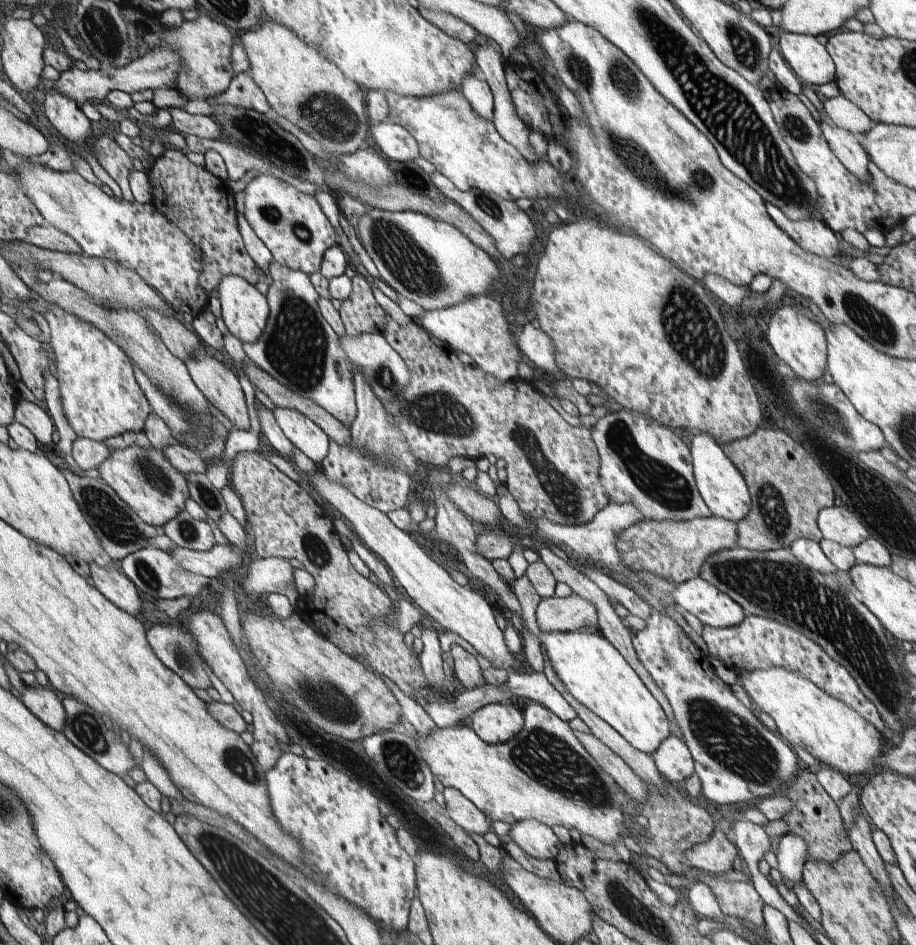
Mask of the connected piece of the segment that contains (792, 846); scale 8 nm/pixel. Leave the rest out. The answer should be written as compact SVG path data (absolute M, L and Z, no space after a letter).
M785 834L779 842L776 853L778 858L778 872L782 874L782 878L787 879L796 886L798 882L803 881L802 870L806 863L806 844L804 840L800 840L800 836L794 834Z

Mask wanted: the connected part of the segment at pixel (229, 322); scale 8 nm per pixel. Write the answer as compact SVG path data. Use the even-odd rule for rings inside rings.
M240 276L222 278L218 288L221 318L229 332L240 341L254 344L269 322L269 302L252 283Z

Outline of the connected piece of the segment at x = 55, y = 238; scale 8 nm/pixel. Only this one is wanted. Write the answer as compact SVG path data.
M52 225L32 226L28 230L26 242L32 244L32 246L36 246L36 248L42 248L42 250L83 254L82 248L78 246L76 240L73 240L70 236Z

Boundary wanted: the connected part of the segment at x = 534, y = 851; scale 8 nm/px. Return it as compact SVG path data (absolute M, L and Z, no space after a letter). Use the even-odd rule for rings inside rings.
M526 818L510 825L508 836L533 858L554 861L564 846L550 827L534 818Z

